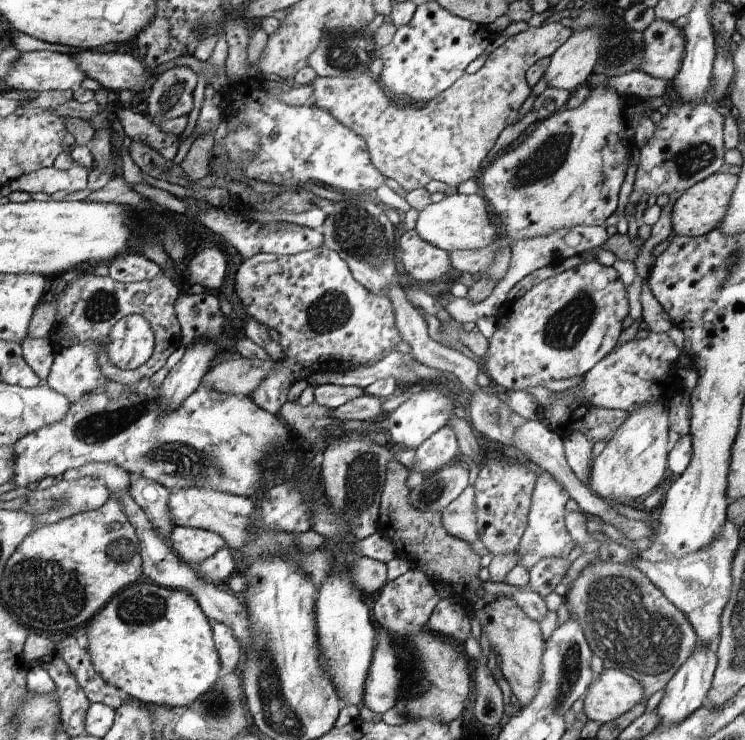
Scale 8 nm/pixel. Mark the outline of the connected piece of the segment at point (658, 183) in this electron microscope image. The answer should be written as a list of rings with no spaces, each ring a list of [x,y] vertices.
[[[708,100],[698,106],[682,104],[672,106],[656,125],[654,135],[639,149],[639,163],[633,190],[627,204],[638,207],[636,215],[628,220],[627,236],[638,242],[638,255],[642,252],[644,241],[638,236],[640,211],[650,194],[682,194],[691,186],[718,173],[724,164],[723,132],[724,115],[721,107]]]

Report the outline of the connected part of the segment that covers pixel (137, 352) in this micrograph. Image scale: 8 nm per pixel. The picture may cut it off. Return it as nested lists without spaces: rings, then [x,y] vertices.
[[[126,316],[110,328],[108,358],[122,370],[134,370],[148,362],[155,344],[153,328],[144,316]]]

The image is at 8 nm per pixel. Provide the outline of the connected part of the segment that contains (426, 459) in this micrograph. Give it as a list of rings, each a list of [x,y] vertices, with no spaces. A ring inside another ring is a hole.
[[[446,426],[435,432],[417,449],[416,463],[420,471],[429,474],[450,465],[457,454],[459,446],[456,434],[450,426]]]

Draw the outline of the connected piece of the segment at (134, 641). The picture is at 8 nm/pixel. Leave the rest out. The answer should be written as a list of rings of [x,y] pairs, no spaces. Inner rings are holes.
[[[150,580],[134,582],[120,590],[108,606],[92,617],[88,634],[83,641],[90,654],[92,666],[104,680],[125,692],[128,697],[146,705],[162,705],[178,708],[192,704],[204,692],[208,692],[220,678],[222,659],[212,640],[212,629],[198,602],[186,592],[158,586]]]

